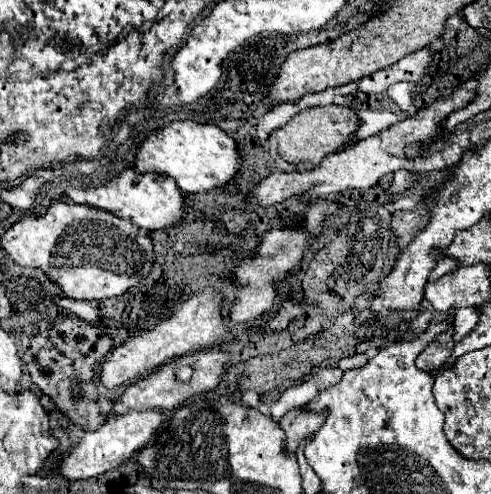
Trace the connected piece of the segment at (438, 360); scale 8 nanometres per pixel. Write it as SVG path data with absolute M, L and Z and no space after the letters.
M449 326L443 334L439 334L415 360L419 370L431 372L439 366L445 364L445 360L451 356L451 348L455 346L453 342L453 326Z

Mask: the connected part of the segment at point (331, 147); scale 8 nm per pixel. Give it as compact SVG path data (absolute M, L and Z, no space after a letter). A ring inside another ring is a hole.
M331 104L295 114L287 124L273 130L271 136L277 140L277 154L281 160L289 164L299 164L299 162L319 164L323 156L337 152L345 142L349 142L351 136L357 132L357 128L359 128L359 118L353 108L341 108Z

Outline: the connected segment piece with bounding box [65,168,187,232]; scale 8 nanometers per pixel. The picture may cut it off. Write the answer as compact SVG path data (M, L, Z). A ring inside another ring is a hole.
M131 168L117 174L107 184L99 184L95 188L67 188L65 196L79 204L89 204L99 210L107 210L117 218L131 220L141 230L159 230L167 228L171 224L179 224L183 216L187 216L187 206L183 204L183 192L179 192L179 186L169 176L159 174L139 174Z

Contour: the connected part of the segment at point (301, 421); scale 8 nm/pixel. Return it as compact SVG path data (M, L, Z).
M297 408L289 410L279 422L281 430L285 430L287 434L285 452L295 454L297 446L307 436L311 436L319 428L319 424L323 424L323 412L299 412Z

